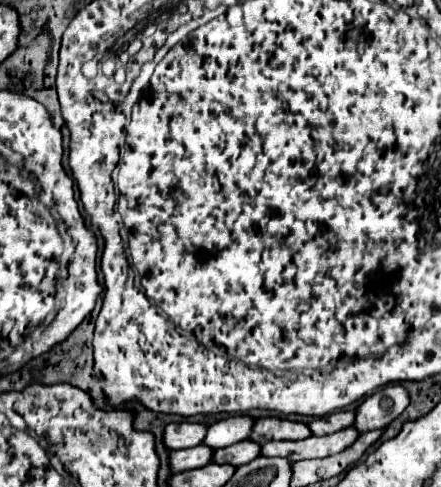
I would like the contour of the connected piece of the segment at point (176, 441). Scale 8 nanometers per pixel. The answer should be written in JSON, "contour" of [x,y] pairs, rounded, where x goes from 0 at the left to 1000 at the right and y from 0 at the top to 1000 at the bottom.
{"contour":[[[433,867],[379,871],[370,883],[370,912],[383,924],[438,920],[460,908],[465,887],[469,887],[469,879],[460,871],[433,871]]]}

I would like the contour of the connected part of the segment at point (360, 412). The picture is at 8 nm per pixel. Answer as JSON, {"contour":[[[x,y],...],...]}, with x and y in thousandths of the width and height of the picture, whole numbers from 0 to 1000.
{"contour":[[[878,793],[846,813],[828,817],[805,842],[805,883],[841,887],[864,883],[891,867],[927,830],[923,801],[914,793]]]}

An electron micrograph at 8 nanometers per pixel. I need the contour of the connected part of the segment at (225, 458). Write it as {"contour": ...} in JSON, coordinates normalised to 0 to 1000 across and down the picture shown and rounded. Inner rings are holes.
{"contour":[[[551,903],[551,908],[524,912],[515,920],[488,924],[488,940],[478,949],[488,949],[488,953],[524,953],[524,957],[537,961],[537,957],[551,957],[551,953],[578,945],[578,936],[587,936],[587,924],[592,924],[587,912]]]}

